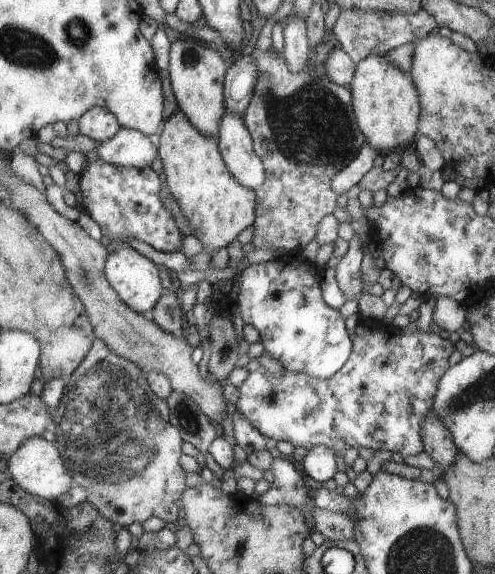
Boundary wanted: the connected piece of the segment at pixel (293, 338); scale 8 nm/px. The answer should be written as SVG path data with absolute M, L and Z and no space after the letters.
M297 252L268 262L253 263L241 273L239 281L238 305L245 325L252 325L258 329L265 353L274 357L284 369L300 375L308 375L314 379L328 379L348 361L352 341L346 333L344 317L339 311L330 309L322 301L320 279L322 273L318 271L316 263L306 263L306 259Z

